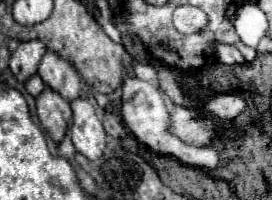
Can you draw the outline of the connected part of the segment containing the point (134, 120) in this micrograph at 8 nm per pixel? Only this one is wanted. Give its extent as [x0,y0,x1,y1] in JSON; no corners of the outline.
[122,78,218,170]

